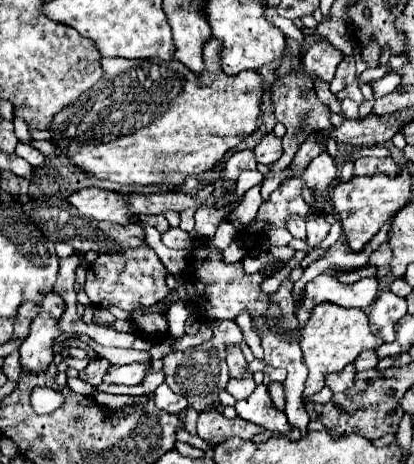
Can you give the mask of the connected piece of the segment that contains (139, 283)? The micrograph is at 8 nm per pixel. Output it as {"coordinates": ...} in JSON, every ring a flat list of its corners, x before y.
{"coordinates":[[137,247,127,249,123,253,111,253,111,255,99,255,95,265,87,271,87,283,85,293,77,294,77,301,83,306,90,305,90,300,97,307,109,307,115,305,123,311,135,311,139,307,151,307,153,303,159,303,167,293,169,287,165,285,165,267,161,265,157,253,151,247]]}

